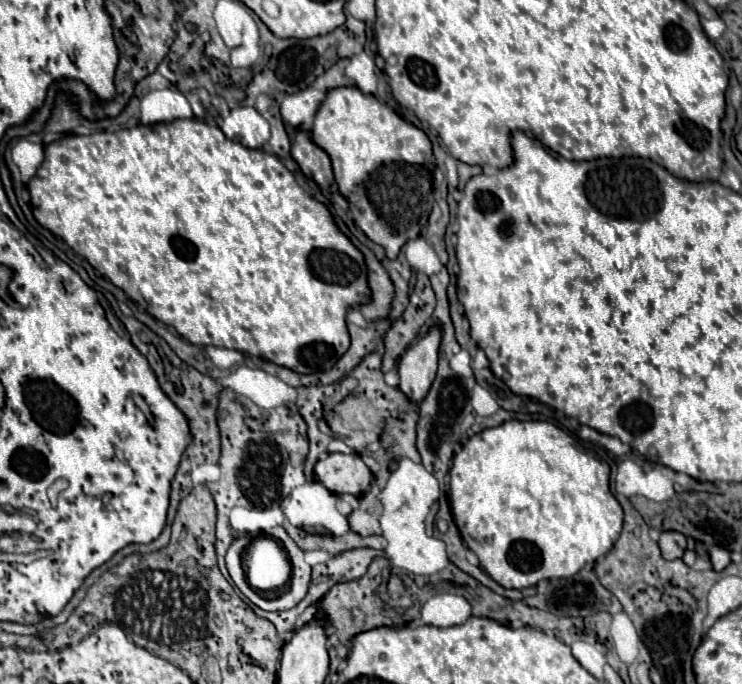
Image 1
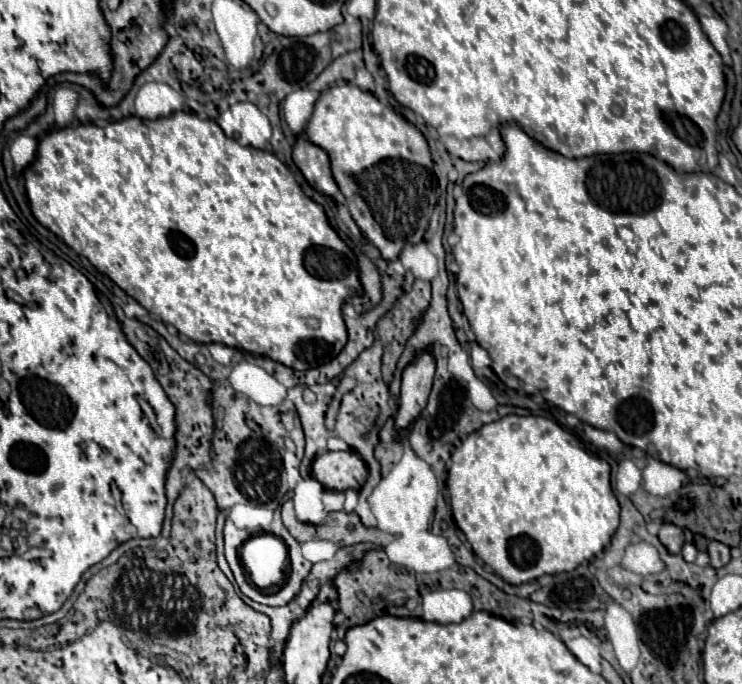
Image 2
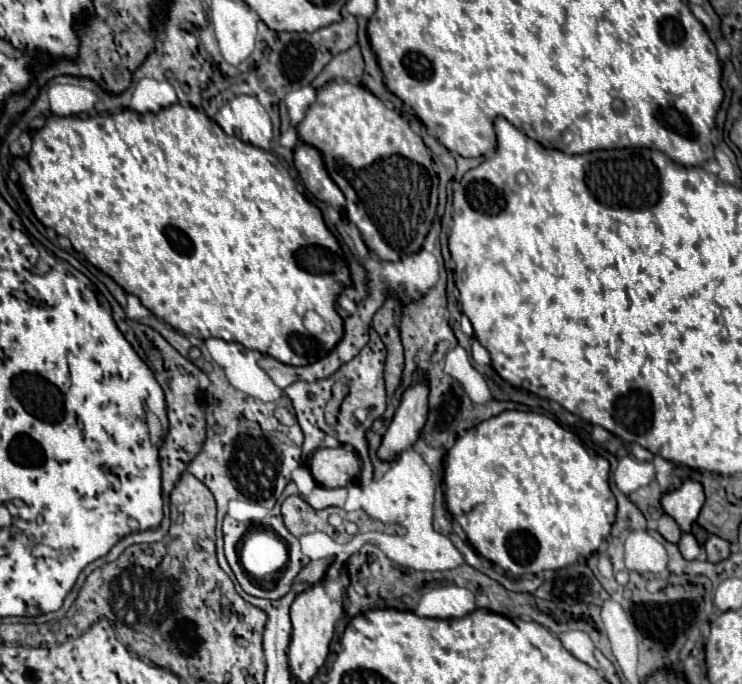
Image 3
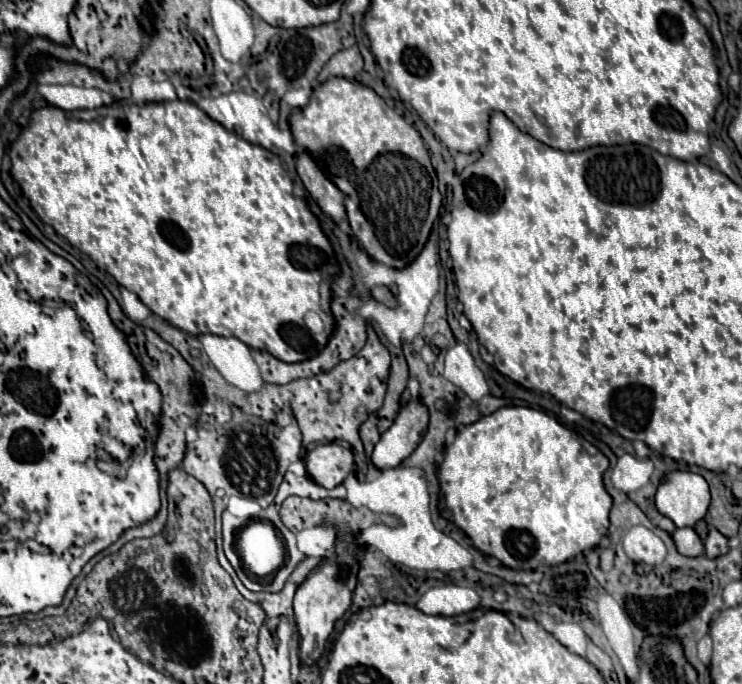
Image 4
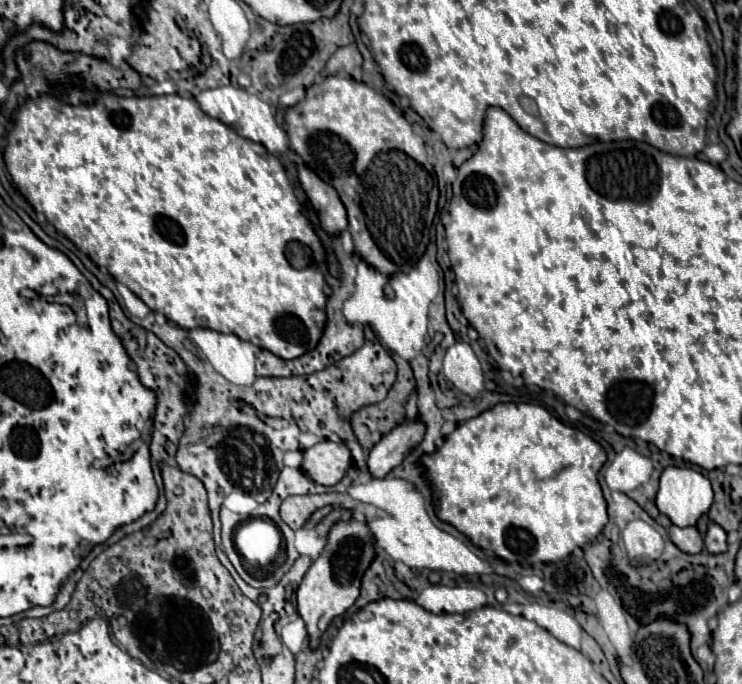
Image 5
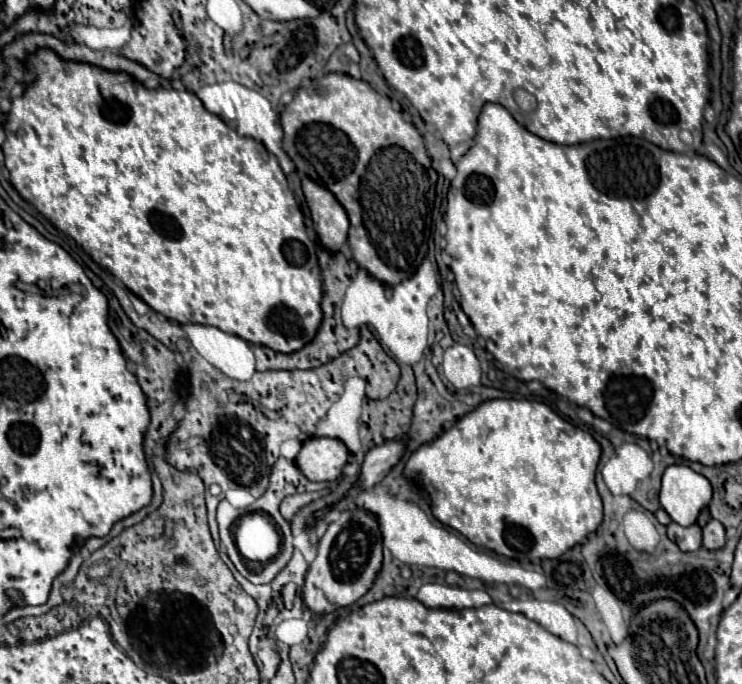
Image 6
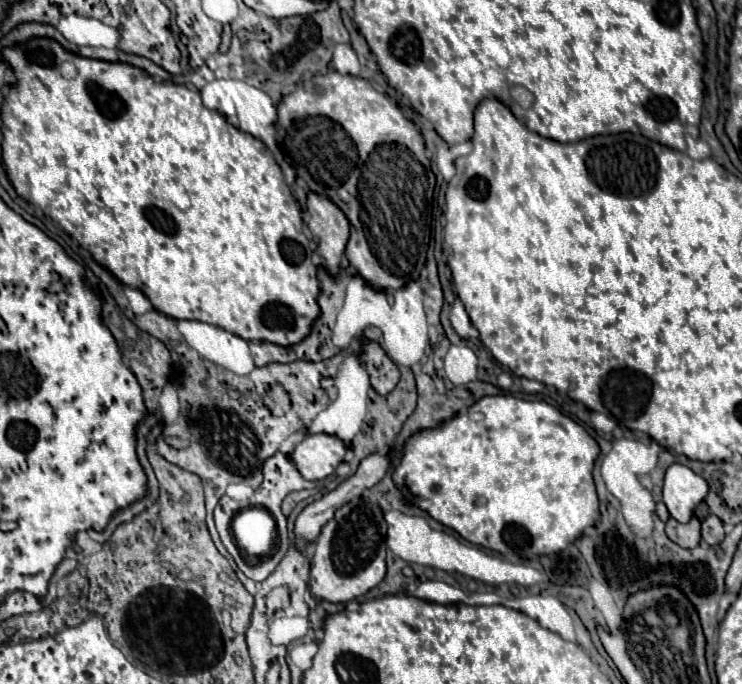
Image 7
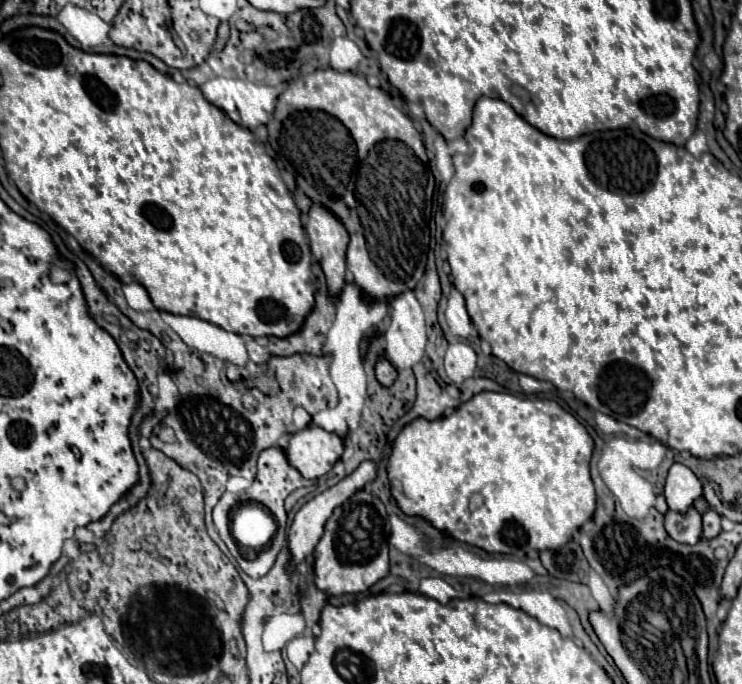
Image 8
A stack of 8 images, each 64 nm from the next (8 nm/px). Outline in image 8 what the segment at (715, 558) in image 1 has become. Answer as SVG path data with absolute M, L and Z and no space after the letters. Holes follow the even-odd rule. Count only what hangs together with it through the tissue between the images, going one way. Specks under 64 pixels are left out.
M708 510L702 516L702 524L704 524L702 538L706 538L706 540L712 540L712 538L716 538L722 532L722 528L720 528L720 516L714 510Z

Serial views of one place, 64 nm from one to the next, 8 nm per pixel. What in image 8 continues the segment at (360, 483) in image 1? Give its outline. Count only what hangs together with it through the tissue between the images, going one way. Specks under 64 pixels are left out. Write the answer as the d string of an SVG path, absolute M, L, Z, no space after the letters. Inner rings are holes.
M312 426L294 432L286 448L288 462L308 480L328 474L342 452L344 440L340 436Z

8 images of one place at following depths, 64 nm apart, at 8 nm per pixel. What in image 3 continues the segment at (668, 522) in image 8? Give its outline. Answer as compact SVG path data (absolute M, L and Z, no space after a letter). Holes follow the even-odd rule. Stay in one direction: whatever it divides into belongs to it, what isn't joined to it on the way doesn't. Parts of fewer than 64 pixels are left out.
M682 534L678 542L678 550L686 560L696 560L696 556L700 554L700 546L692 534Z

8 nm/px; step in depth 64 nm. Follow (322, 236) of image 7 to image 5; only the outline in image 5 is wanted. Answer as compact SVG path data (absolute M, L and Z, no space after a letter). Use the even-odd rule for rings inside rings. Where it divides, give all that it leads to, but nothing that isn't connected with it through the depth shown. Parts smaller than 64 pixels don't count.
M306 164L298 166L298 178L300 178L300 184L302 184L304 192L308 194L312 206L318 212L322 228L330 234L342 232L348 226L348 220L346 220L346 208L344 208L338 192L330 184L326 184Z

